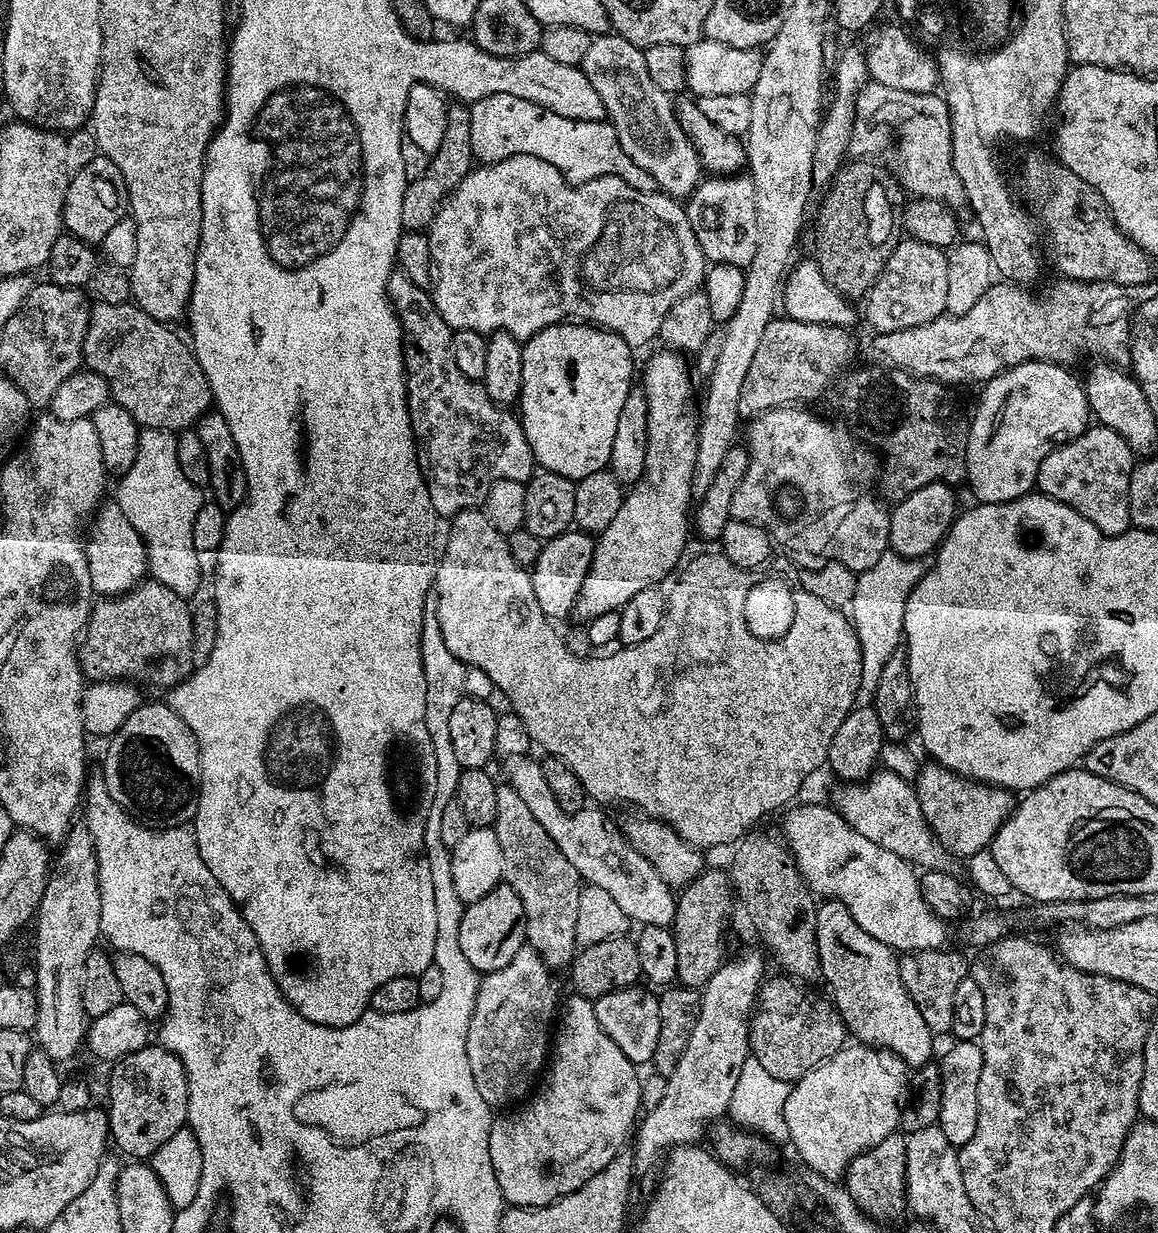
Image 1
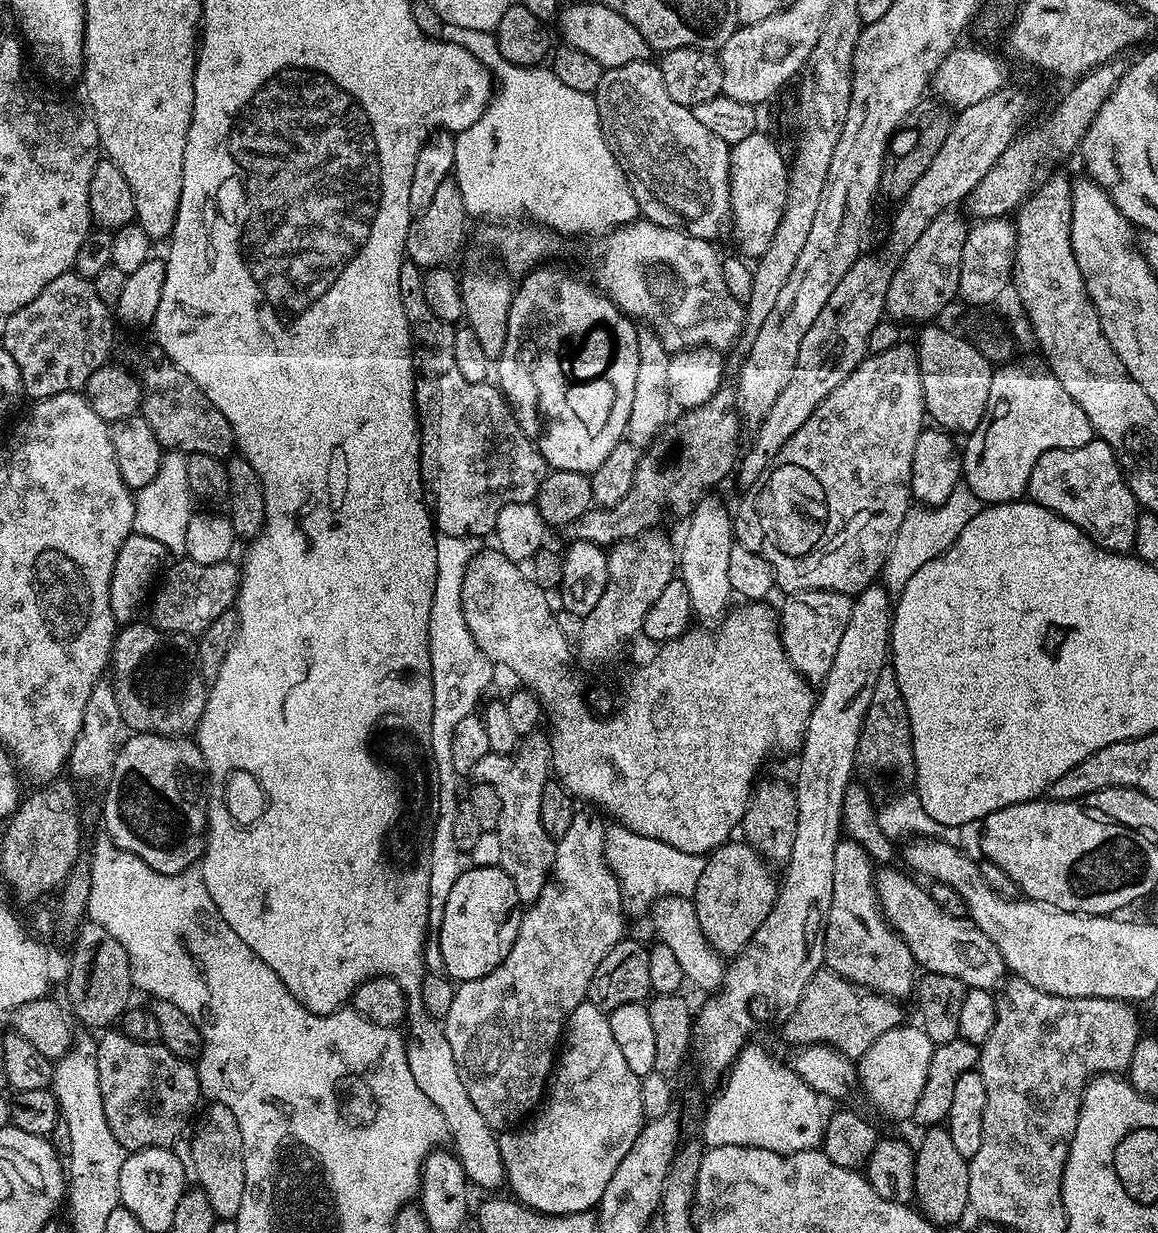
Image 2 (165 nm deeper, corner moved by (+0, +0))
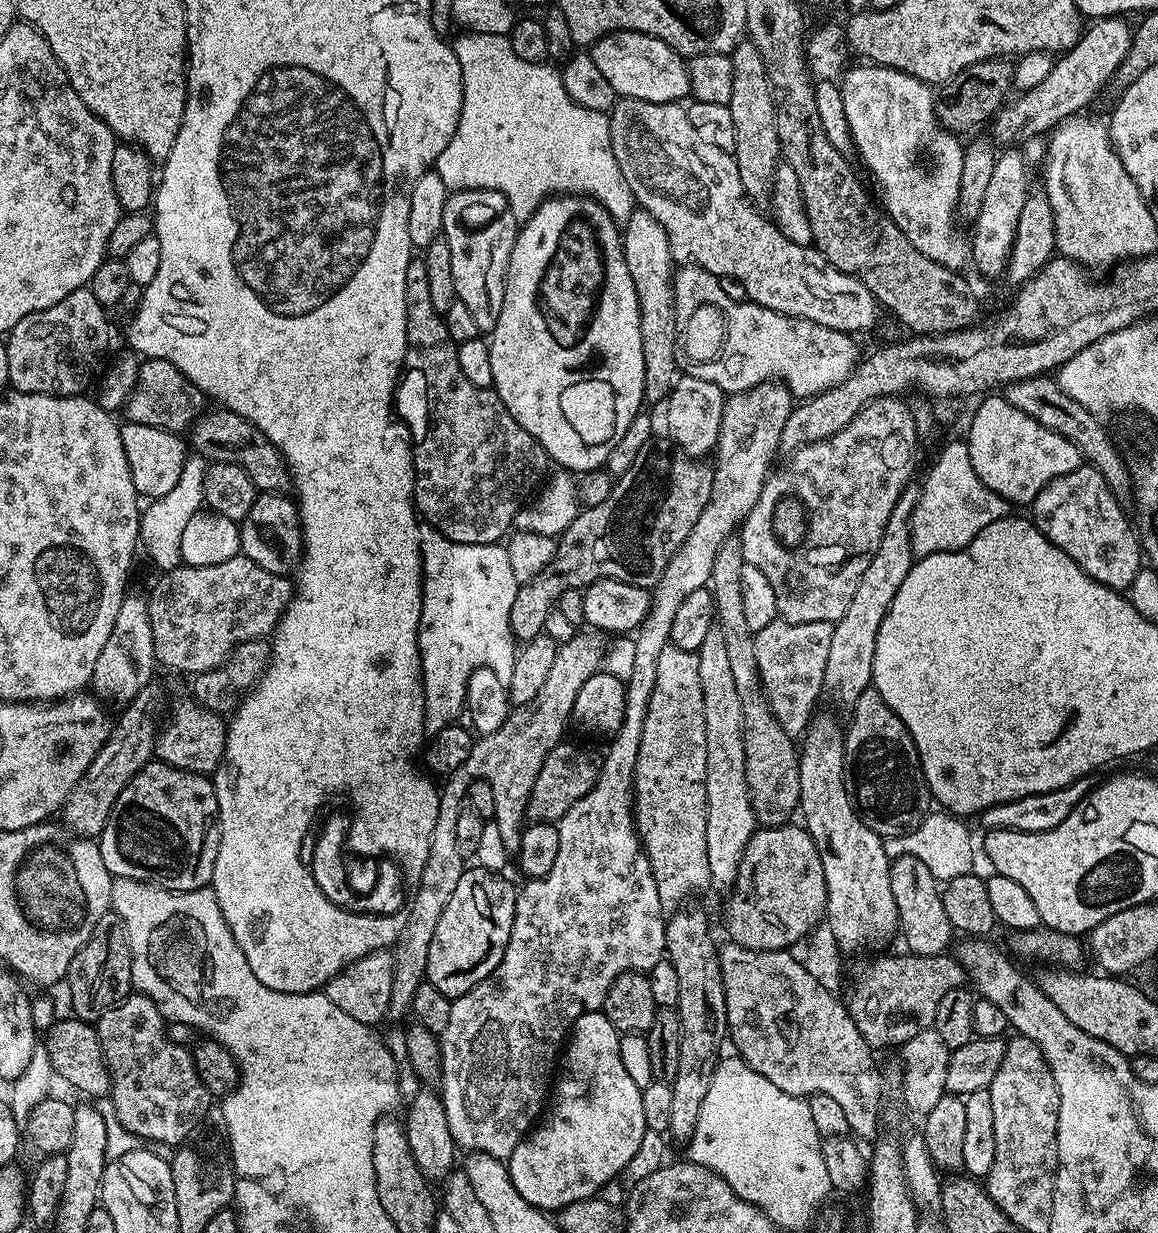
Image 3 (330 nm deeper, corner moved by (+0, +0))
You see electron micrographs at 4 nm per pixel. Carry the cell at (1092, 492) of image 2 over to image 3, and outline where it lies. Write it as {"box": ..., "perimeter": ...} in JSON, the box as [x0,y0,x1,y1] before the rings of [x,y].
{"box":[1030,463,1142,590],"perimeter":[[[1081,463],[1078,470],[1070,470],[1070,474],[1062,474],[1062,478],[1054,478],[1054,482],[1050,482],[1032,499],[1030,511],[1032,511],[1030,519],[1036,529],[1046,534],[1046,538],[1050,538],[1054,546],[1058,546],[1070,558],[1074,558],[1074,562],[1078,562],[1078,566],[1089,572],[1099,584],[1104,584],[1108,588],[1126,590],[1134,582],[1134,576],[1142,567],[1142,545],[1137,529],[1129,513],[1128,516],[1124,513],[1125,505],[1120,504],[1116,495],[1110,490],[1106,478],[1091,464]]]}

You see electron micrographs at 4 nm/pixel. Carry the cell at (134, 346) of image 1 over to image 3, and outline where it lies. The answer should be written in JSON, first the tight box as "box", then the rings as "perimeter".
{"box":[190,407,290,493],"perimeter":[[[217,407],[215,411],[205,411],[204,415],[193,422],[190,429],[191,451],[211,463],[229,463],[240,466],[260,492],[283,493],[290,484],[288,463],[284,461],[284,456],[274,446],[274,442],[270,442],[270,438],[266,438],[266,434],[262,434],[258,426],[228,411],[227,408]]]}

